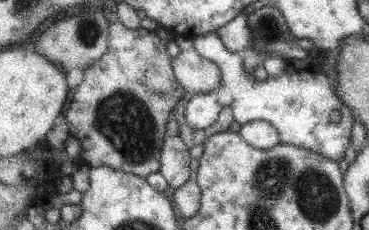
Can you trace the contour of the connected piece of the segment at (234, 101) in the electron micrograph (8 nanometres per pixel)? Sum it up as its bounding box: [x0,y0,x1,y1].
[185,31,353,160]

